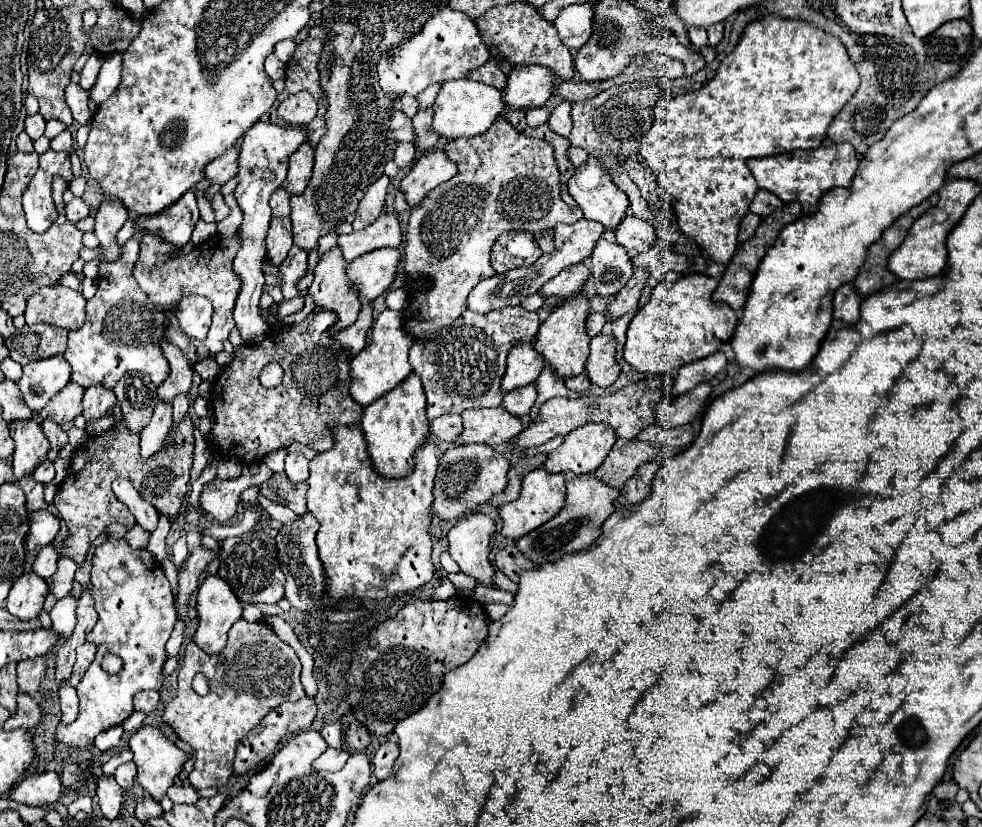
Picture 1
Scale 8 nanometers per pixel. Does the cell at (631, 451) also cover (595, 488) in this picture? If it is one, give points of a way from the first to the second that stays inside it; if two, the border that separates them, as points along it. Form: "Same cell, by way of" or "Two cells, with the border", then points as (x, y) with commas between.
Two cells, with the border (593, 473), (594, 476), (597, 476), (598, 478), (601, 478), (604, 482), (606, 482), (606, 484), (609, 485), (609, 487), (621, 489)

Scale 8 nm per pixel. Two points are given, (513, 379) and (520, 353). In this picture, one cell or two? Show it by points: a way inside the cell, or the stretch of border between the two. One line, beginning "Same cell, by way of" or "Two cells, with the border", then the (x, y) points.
Same cell, by way of (512, 376)

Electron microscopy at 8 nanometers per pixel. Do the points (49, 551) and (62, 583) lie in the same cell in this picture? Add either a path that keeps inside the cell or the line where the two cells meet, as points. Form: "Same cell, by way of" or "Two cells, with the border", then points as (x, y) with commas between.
Two cells, with the border (46, 581), (56, 573), (59, 558)

